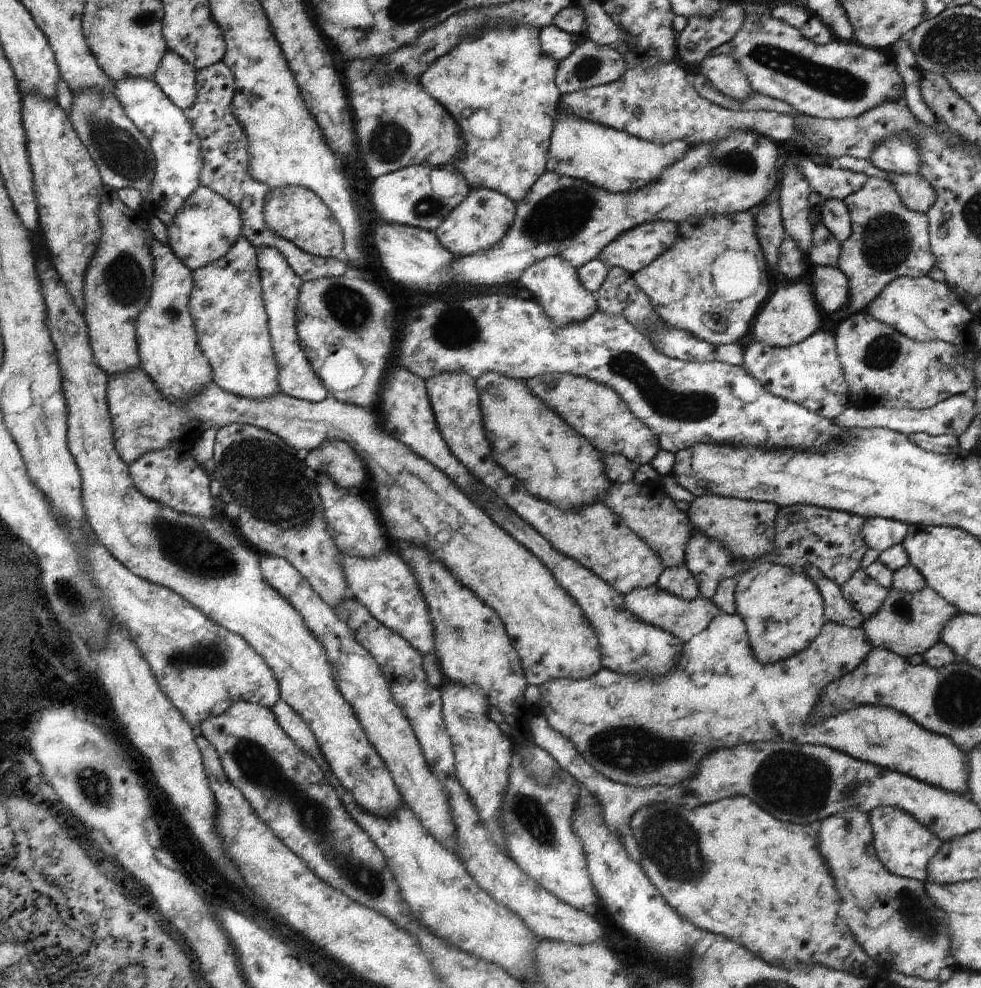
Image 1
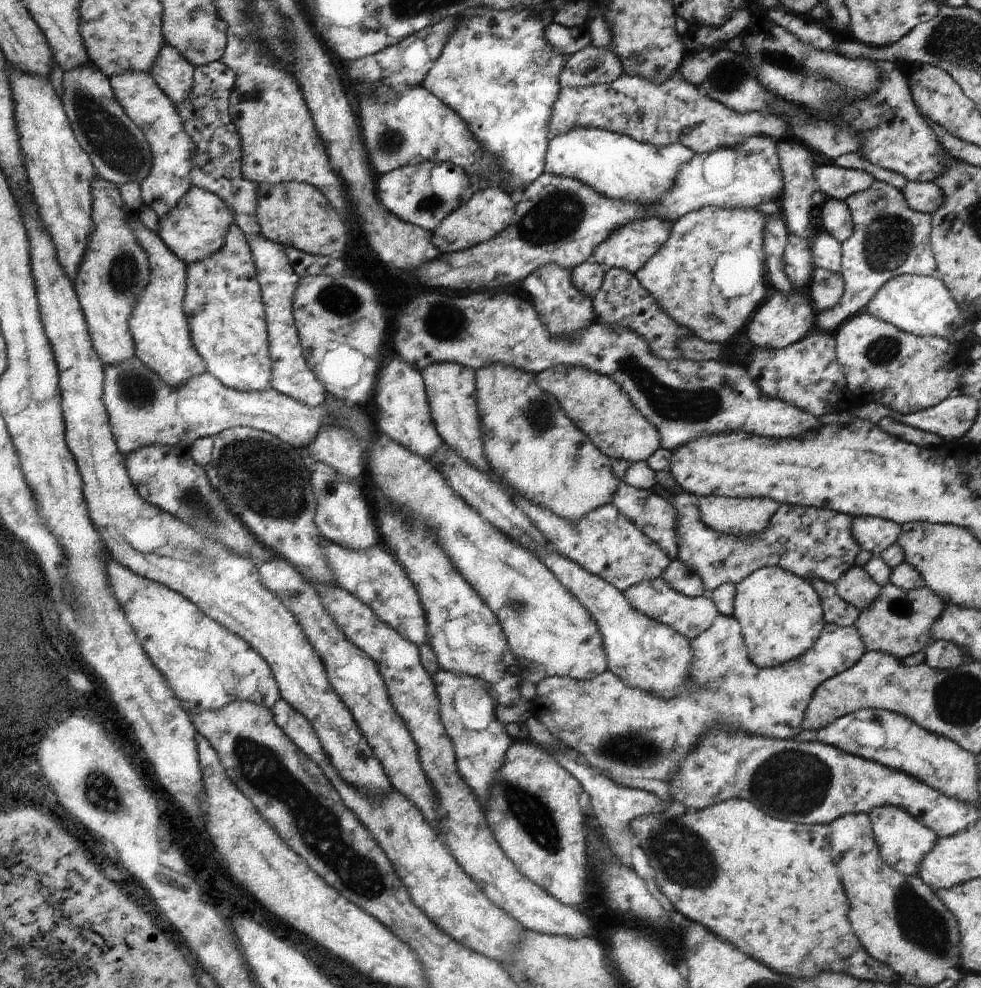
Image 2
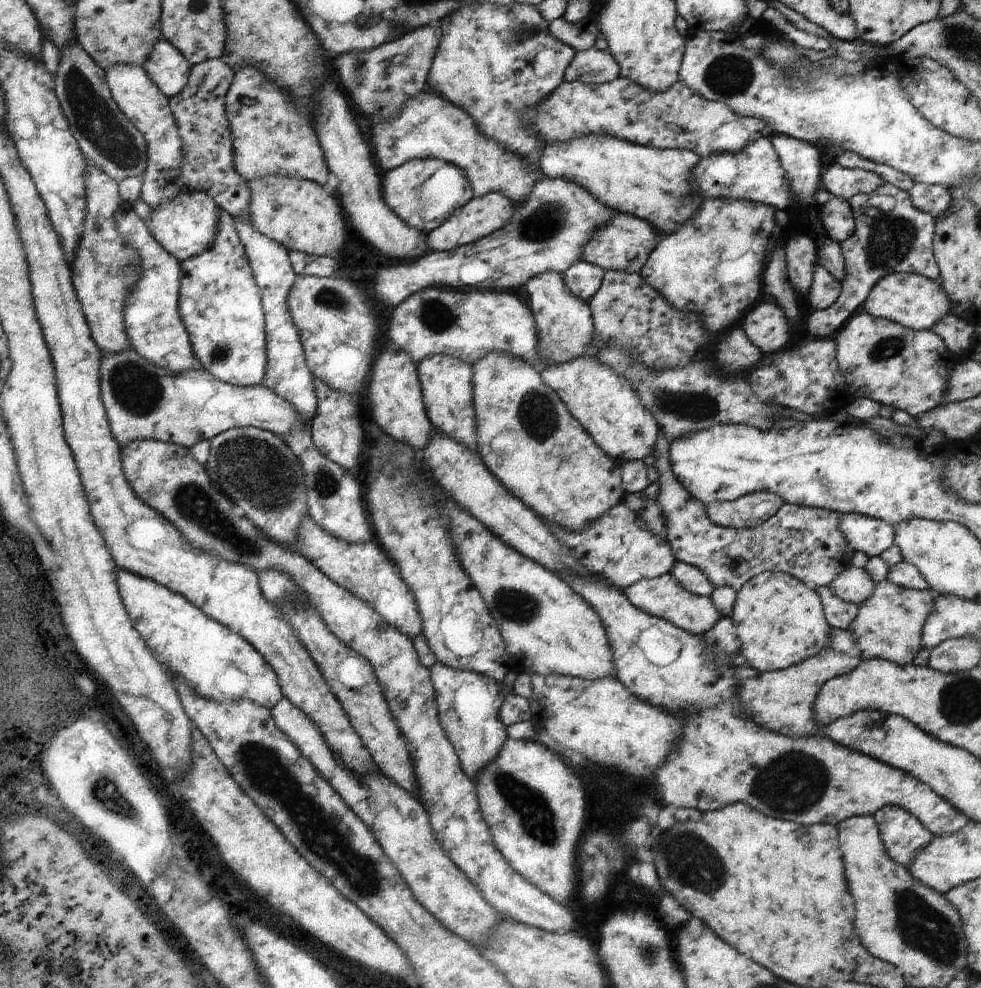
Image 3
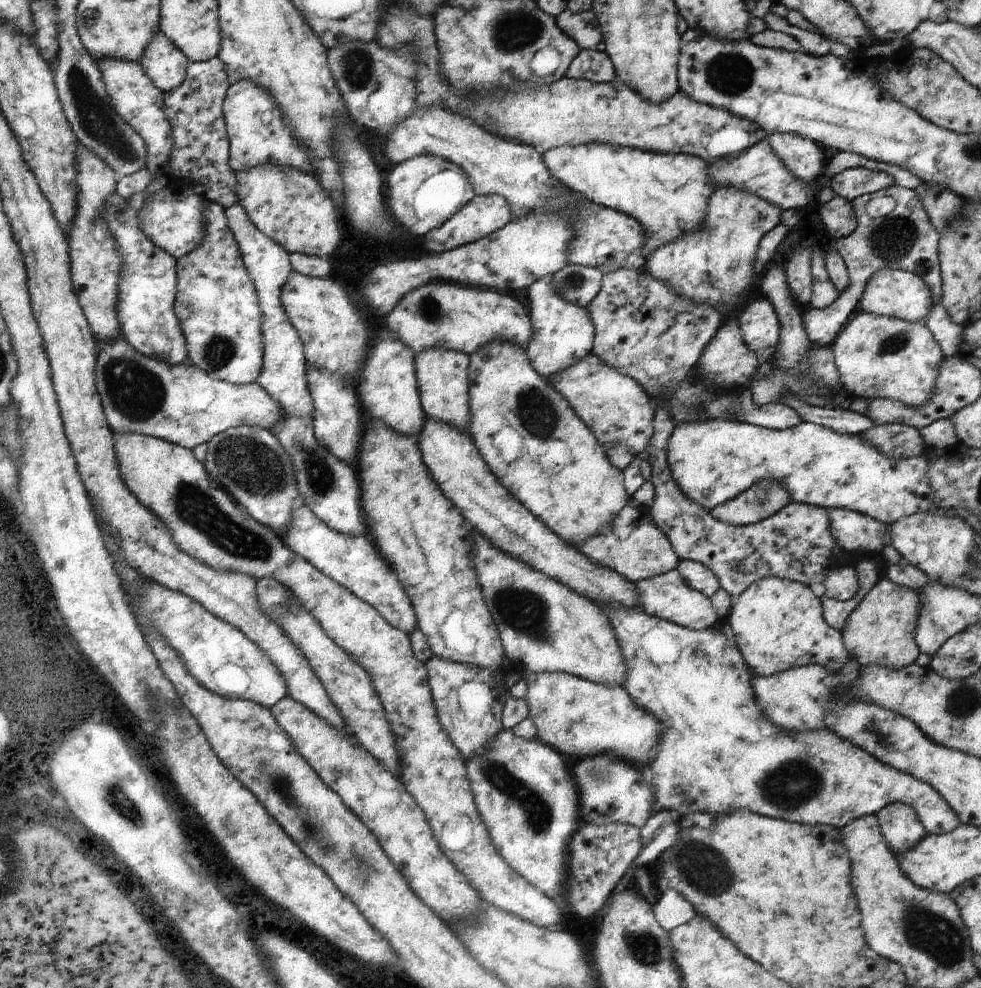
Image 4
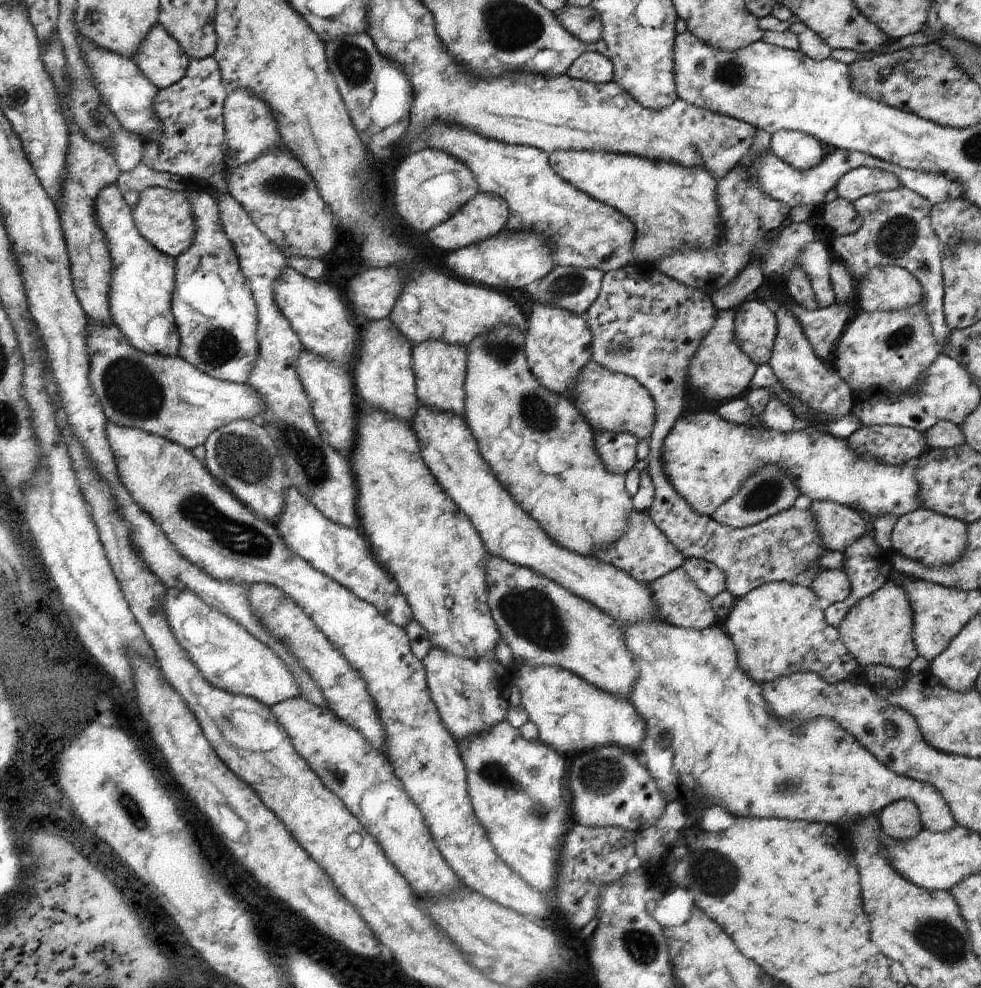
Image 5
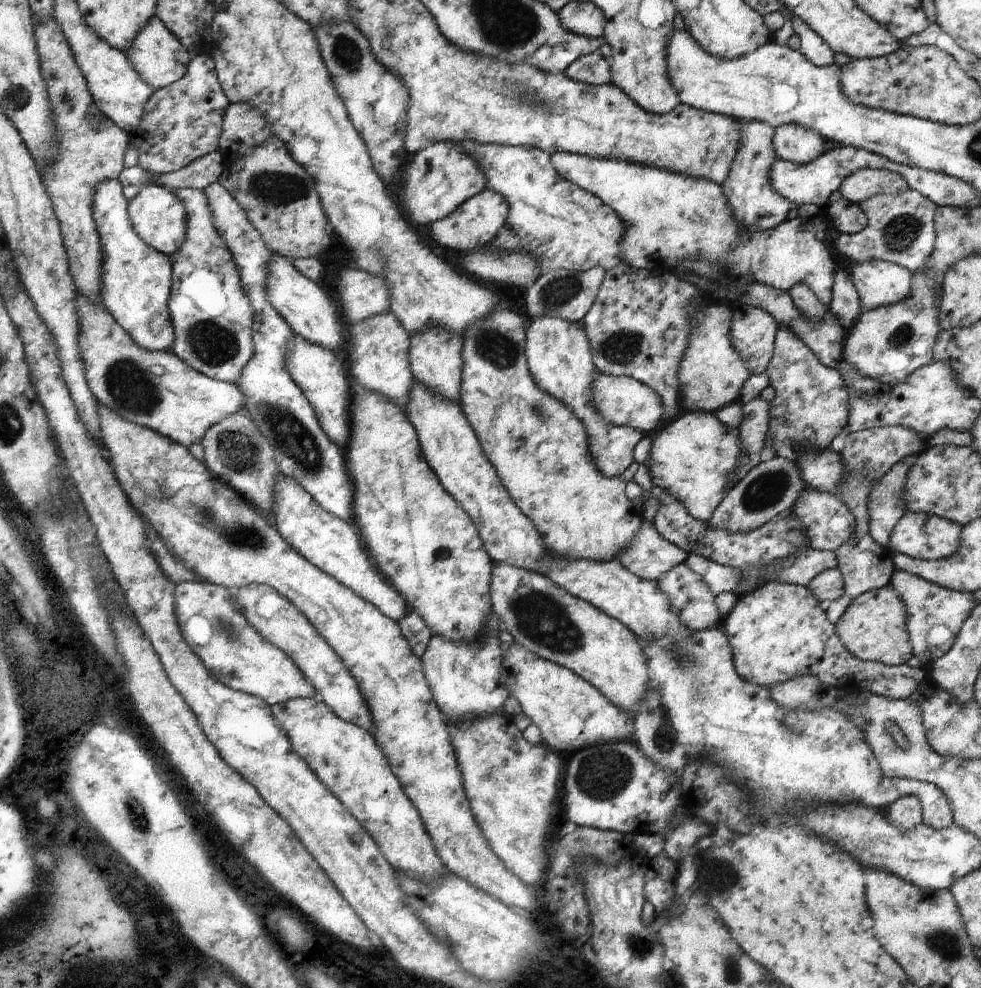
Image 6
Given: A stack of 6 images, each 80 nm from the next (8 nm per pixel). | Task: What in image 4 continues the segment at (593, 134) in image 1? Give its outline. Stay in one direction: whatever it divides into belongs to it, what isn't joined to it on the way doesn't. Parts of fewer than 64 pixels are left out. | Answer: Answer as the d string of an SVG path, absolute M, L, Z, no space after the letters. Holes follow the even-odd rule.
M609 144L559 146L543 152L549 176L588 201L627 214L643 228L643 257L675 240L681 233L697 232L703 224L707 198L714 188L705 174L706 163L689 154L660 154Z

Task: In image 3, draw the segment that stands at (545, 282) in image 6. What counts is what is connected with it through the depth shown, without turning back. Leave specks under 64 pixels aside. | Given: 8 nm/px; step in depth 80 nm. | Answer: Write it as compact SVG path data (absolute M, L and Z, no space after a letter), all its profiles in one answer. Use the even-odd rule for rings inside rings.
M581 260L571 264L571 267L559 273L559 276L563 278L563 284L567 286L569 294L588 302L600 288L603 274L604 271L599 266Z

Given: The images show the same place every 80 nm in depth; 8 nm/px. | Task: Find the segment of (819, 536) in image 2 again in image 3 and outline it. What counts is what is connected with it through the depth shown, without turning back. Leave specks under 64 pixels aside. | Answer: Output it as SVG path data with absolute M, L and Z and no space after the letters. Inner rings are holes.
M659 432L657 442L651 450L651 455L655 458L656 483L659 486L655 500L659 502L659 508L661 508L663 520L665 520L667 545L669 550L672 550L671 555L675 561L695 566L699 572L705 574L707 582L713 588L726 587L737 592L749 578L753 578L761 572L771 572L771 570L783 572L810 588L823 587L827 586L833 578L837 578L845 568L851 567L850 561L854 551L853 548L847 546L847 540L839 532L839 513L836 511L782 503L771 518L755 528L735 530L715 526L713 522L709 522L709 518L703 512L703 505L692 498L684 490L684 486L680 486L673 477L669 468L668 444L667 440L663 438L663 434Z

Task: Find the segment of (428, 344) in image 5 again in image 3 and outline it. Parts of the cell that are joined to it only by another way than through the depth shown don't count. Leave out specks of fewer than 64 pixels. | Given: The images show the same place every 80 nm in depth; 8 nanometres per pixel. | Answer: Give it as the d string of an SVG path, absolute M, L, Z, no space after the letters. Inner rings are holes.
M430 355L429 358L423 358L416 364L416 374L427 419L434 430L441 432L445 438L459 442L465 450L478 454L470 366L451 356Z

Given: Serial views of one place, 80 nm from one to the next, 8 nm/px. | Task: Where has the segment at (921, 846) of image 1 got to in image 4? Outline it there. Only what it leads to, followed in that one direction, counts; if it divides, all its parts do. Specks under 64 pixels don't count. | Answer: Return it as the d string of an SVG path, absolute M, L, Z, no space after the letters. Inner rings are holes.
M905 804L886 805L873 816L877 820L885 846L894 856L911 850L917 842L921 842L926 836L915 812Z

